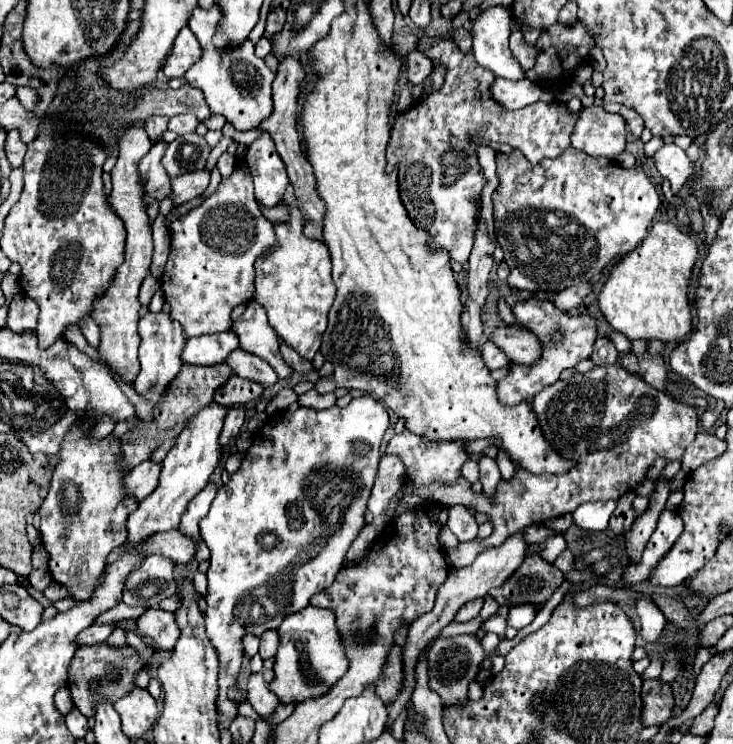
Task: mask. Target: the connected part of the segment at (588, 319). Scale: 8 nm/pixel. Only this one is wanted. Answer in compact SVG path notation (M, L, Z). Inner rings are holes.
M523 300L513 306L515 320L521 328L533 332L539 342L541 342L541 356L535 364L525 366L525 364L509 364L509 372L503 380L497 382L497 396L503 406L517 406L521 402L529 402L539 394L545 386L553 384L559 380L559 374L567 368L577 366L581 360L589 358L595 346L595 340L599 338L597 334L597 320L589 314L579 314L579 316L569 316L563 310L557 310L551 300Z

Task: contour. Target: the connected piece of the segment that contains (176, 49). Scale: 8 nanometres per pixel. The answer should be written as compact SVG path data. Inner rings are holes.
M185 26L175 38L175 44L163 66L163 72L167 78L181 78L199 58L201 58L201 46L193 36L193 32Z

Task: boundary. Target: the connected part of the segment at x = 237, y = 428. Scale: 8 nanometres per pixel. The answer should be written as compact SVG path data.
M235 408L229 410L227 418L225 418L225 426L223 426L223 434L221 434L221 444L227 446L227 442L235 436L239 436L243 424L245 424L245 414L247 414L247 408Z

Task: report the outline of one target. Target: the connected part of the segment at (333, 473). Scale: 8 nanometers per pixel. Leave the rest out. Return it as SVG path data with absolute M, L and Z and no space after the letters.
M361 396L355 398L349 406L339 408L327 408L327 410L313 410L307 406L299 406L297 402L273 416L267 418L267 422L255 432L253 442L249 446L249 450L245 452L245 458L241 462L241 468L229 478L229 482L225 486L219 488L209 514L199 522L201 528L201 538L207 544L207 548L211 550L211 566L207 570L207 578L209 578L209 586L207 586L207 612L205 612L205 626L207 626L207 636L213 642L213 646L219 652L219 698L217 698L217 720L221 722L231 722L237 716L237 702L229 702L229 690L237 686L237 678L239 678L239 670L241 670L241 638L245 634L257 634L261 636L265 630L271 628L279 628L281 622L289 616L295 614L299 610L303 610L305 606L309 606L309 600L313 594L317 594L317 590L325 590L325 586L331 586L337 572L341 570L343 562L345 562L345 554L351 546L351 542L355 540L355 536L359 534L359 530L363 528L363 516L367 510L367 498L371 494L371 486L377 474L377 464L379 464L379 446L383 440L383 434L389 426L389 414L383 408L381 402L369 398L369 396Z

